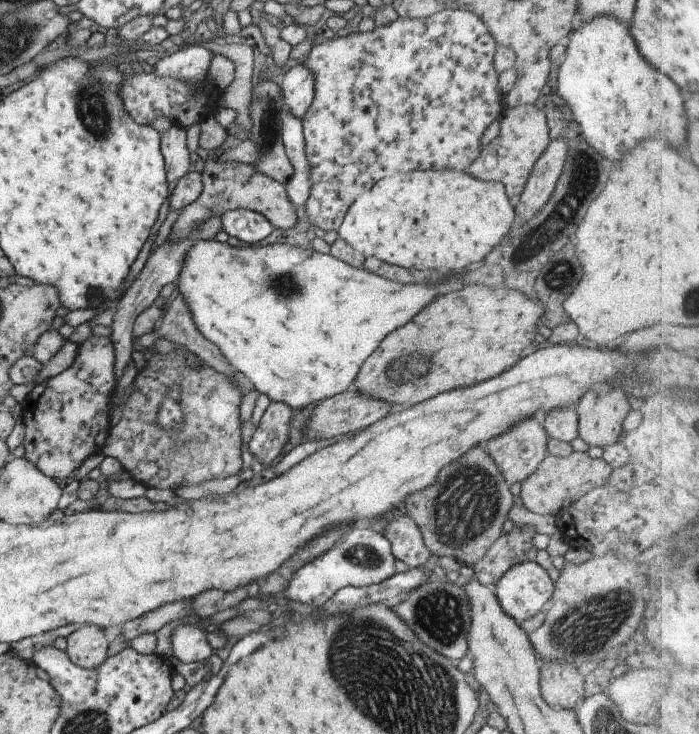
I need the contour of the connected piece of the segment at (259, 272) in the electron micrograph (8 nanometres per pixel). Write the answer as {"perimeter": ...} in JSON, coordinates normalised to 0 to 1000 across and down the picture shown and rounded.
{"perimeter":[[[279,326],[272,339],[263,346],[259,356],[259,365],[253,372],[249,388],[256,402],[268,416],[276,441],[282,450],[296,462],[316,482],[322,485],[323,493],[336,505],[345,507],[359,526],[369,535],[383,540],[386,546],[406,548],[415,557],[436,556],[439,550],[465,545],[466,541],[496,533],[502,527],[502,520],[511,510],[519,492],[536,477],[538,471],[551,460],[552,455],[577,444],[587,433],[592,432],[614,410],[625,403],[624,395],[635,383],[614,388],[612,386],[574,387],[567,386],[542,375],[529,372],[516,364],[504,364],[482,354],[471,346],[459,346],[448,342],[442,335],[419,335],[413,330],[391,331],[372,335],[328,335],[308,326]]]}

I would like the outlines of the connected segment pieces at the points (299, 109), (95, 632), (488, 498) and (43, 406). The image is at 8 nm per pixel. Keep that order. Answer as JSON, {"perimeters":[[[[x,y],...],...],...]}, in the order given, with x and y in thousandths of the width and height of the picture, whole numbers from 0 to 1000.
{"perimeters":[[[[431,86],[416,90],[402,109],[401,131],[408,149],[413,149],[428,163],[433,162],[438,150],[446,142],[448,104],[449,101]]],[[[137,853],[113,856],[94,869],[92,890],[106,906],[137,911],[153,896],[153,872]]],[[[691,608],[674,609],[665,621],[628,643],[619,662],[597,676],[588,673],[579,678],[579,698],[601,722],[615,755],[645,757],[645,762],[675,774],[717,730],[720,711],[732,688],[728,662]]],[[[132,456],[110,471],[103,495],[62,523],[49,526],[29,548],[27,572],[36,583],[30,608],[34,625],[46,629],[70,651],[96,651],[119,627],[142,616],[156,584],[159,540],[163,534],[163,474],[152,459]]]]}

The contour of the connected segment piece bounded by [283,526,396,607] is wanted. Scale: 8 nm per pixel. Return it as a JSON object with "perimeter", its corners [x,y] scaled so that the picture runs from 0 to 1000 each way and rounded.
{"perimeter":[[[526,717],[502,719],[482,747],[468,749],[448,766],[428,774],[405,808],[418,819],[456,827],[488,800],[524,800],[555,789],[564,781],[565,763],[557,737],[545,726]]]}

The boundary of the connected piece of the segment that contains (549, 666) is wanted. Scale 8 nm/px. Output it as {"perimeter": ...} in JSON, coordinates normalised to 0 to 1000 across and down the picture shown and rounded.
{"perimeter":[[[773,901],[771,944],[787,963],[823,967],[835,954],[835,922],[814,902]]]}

